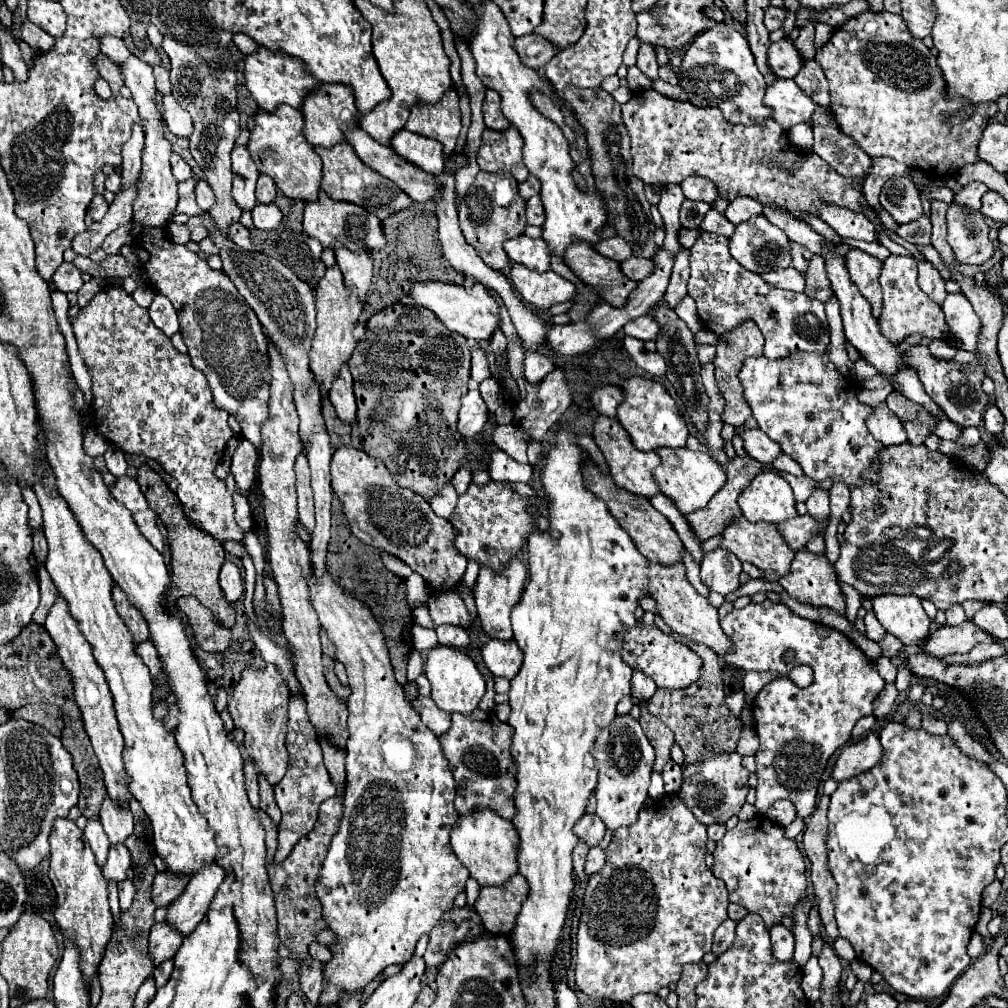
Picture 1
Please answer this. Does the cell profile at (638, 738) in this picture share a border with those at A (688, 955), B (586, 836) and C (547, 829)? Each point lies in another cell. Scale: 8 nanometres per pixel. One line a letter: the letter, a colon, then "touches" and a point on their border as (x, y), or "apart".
A: touches (634, 819)
B: touches (601, 821)
C: touches (595, 767)

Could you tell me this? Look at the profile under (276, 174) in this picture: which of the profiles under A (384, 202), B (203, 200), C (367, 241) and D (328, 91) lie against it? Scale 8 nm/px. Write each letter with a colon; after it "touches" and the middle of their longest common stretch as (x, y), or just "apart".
A: touches (322, 165)
B: apart
C: touches (314, 199)
D: touches (302, 131)

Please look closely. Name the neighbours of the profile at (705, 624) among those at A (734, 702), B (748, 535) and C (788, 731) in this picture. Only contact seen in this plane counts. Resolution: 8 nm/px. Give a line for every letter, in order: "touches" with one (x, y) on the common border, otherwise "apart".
A: apart
B: apart
C: touches (726, 638)

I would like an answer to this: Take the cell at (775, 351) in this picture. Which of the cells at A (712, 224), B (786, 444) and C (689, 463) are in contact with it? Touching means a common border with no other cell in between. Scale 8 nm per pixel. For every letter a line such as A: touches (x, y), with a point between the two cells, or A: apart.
A: touches (714, 233)
B: touches (793, 352)
C: apart

